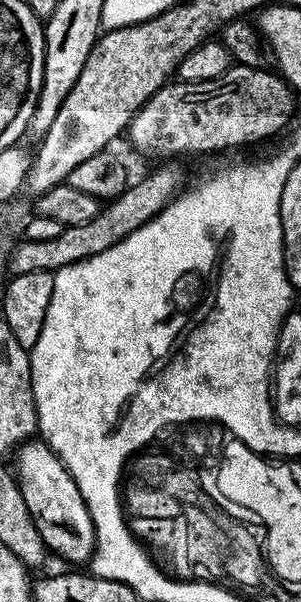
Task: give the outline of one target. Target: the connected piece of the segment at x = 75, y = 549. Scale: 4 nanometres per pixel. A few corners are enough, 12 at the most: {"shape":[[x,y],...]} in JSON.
{"shape":[[42,439],[17,450],[21,495],[48,550],[95,554],[73,475]]}

